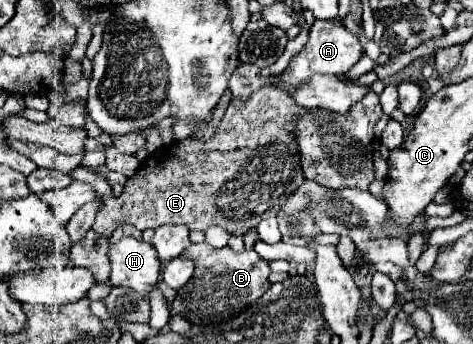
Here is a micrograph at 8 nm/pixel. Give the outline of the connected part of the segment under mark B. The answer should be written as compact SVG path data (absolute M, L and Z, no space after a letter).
M198 243L190 245L184 257L196 263L196 271L192 279L178 289L172 301L172 315L180 315L194 325L216 325L240 315L272 285L268 281L268 263L256 251L234 251L230 247L216 249L208 243Z

